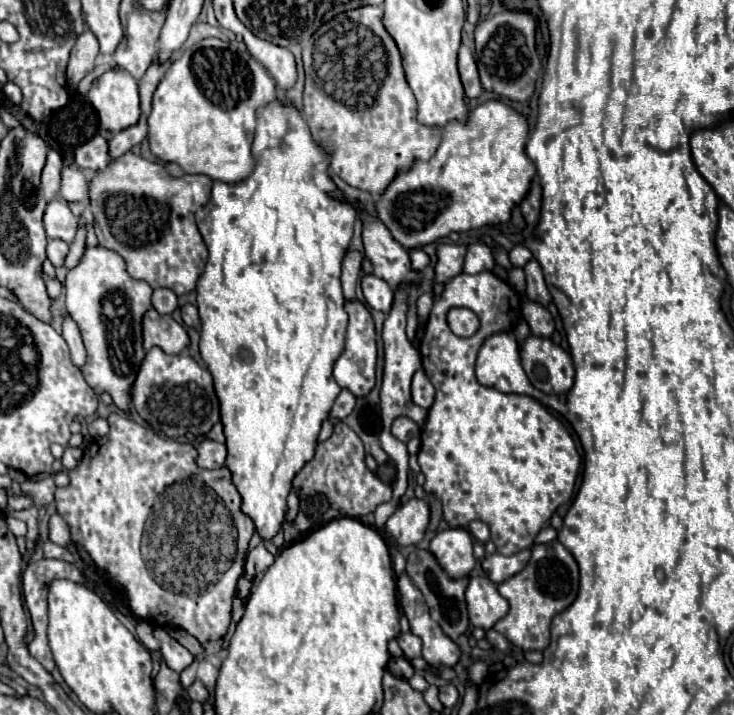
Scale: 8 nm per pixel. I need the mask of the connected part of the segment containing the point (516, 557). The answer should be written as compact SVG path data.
M521 550L517 554L511 554L511 556L503 556L499 552L495 554L489 554L483 558L481 566L485 570L485 574L495 582L495 584L501 584L503 580L515 576L515 572L521 572L527 564L531 556L531 550Z

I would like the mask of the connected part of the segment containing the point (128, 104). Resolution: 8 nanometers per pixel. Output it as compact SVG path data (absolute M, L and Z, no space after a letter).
M125 70L103 74L89 90L89 102L98 114L100 128L113 134L135 126L141 118L139 86Z

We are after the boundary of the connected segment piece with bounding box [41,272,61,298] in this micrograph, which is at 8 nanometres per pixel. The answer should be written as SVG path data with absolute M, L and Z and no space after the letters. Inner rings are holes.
M41 272L41 278L43 278L45 286L47 286L47 294L49 294L51 298L57 298L57 296L61 294L61 282L59 282L57 278L51 278L51 276L47 276L45 272Z

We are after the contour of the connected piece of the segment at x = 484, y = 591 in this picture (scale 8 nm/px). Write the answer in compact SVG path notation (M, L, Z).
M487 576L469 578L465 600L471 624L483 630L489 630L509 610L507 600L497 592L497 586Z

